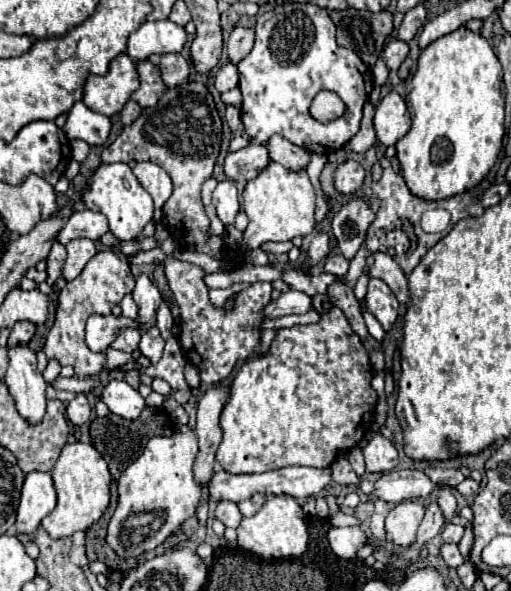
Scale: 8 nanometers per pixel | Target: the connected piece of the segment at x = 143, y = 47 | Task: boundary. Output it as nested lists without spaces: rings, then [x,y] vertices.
[[[172,20],[144,22],[128,40],[128,56],[134,62],[146,60],[150,54],[180,52],[186,42],[186,32]]]

